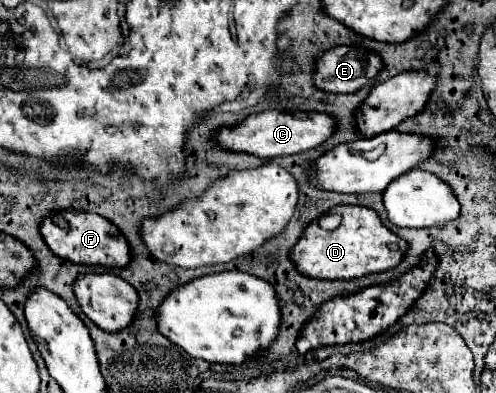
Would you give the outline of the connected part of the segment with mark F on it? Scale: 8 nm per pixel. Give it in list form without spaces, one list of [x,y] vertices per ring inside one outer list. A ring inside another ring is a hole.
[[[66,211],[62,213],[62,217],[64,217],[62,225],[54,223],[52,217],[46,217],[46,221],[42,221],[42,237],[58,257],[82,265],[104,265],[104,267],[126,267],[130,263],[132,259],[130,245],[116,225],[110,225],[110,221],[92,213]]]

